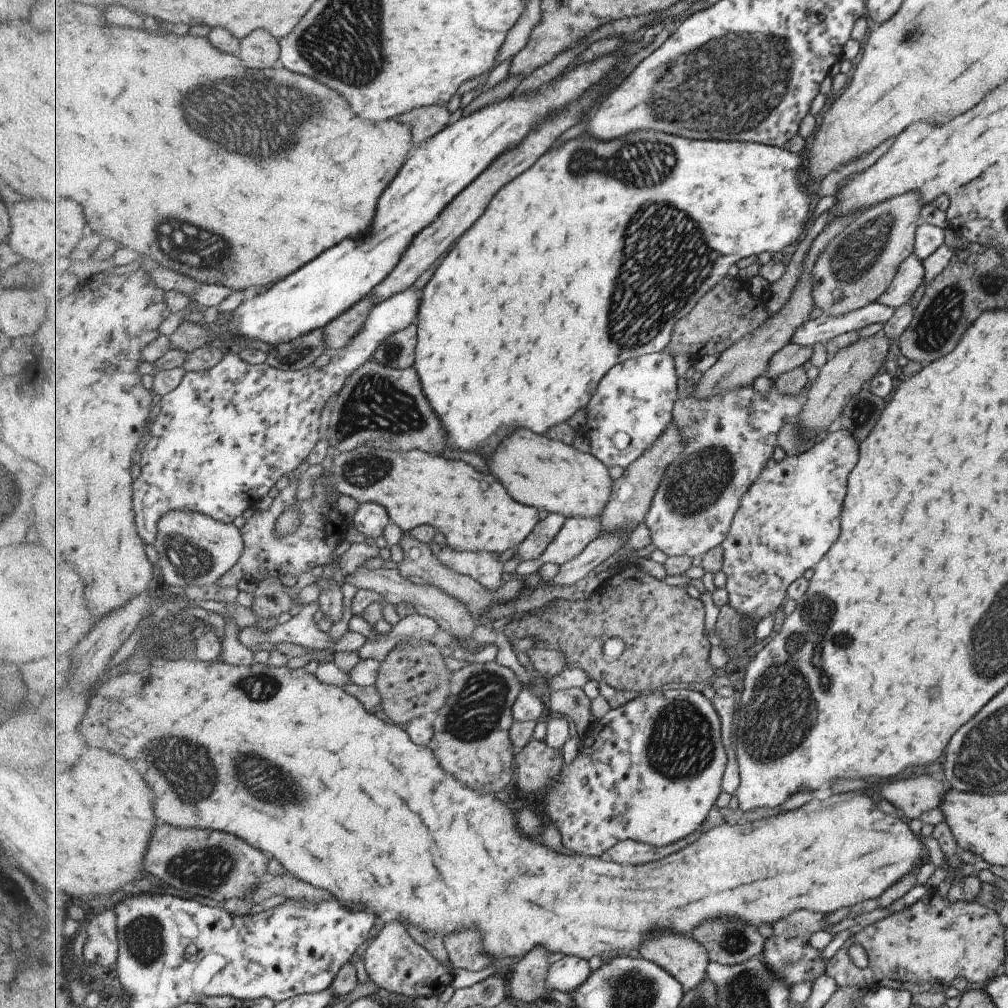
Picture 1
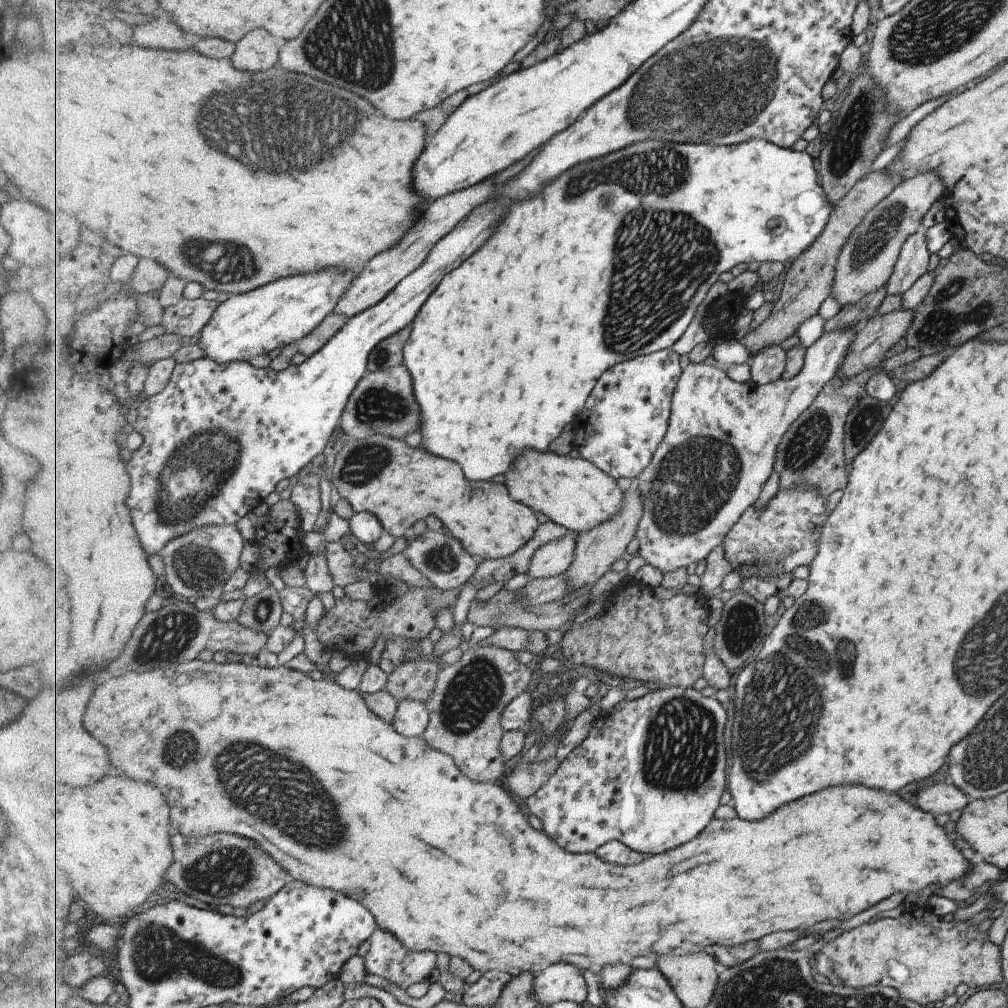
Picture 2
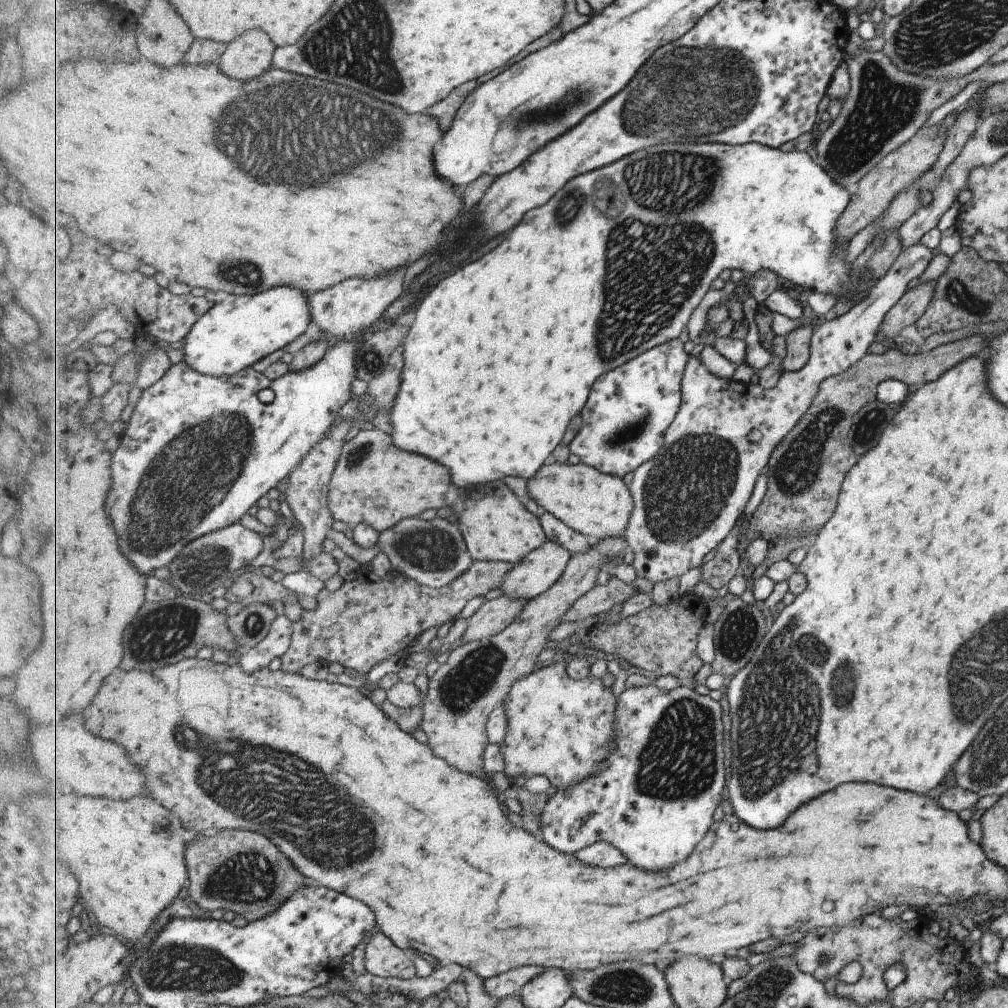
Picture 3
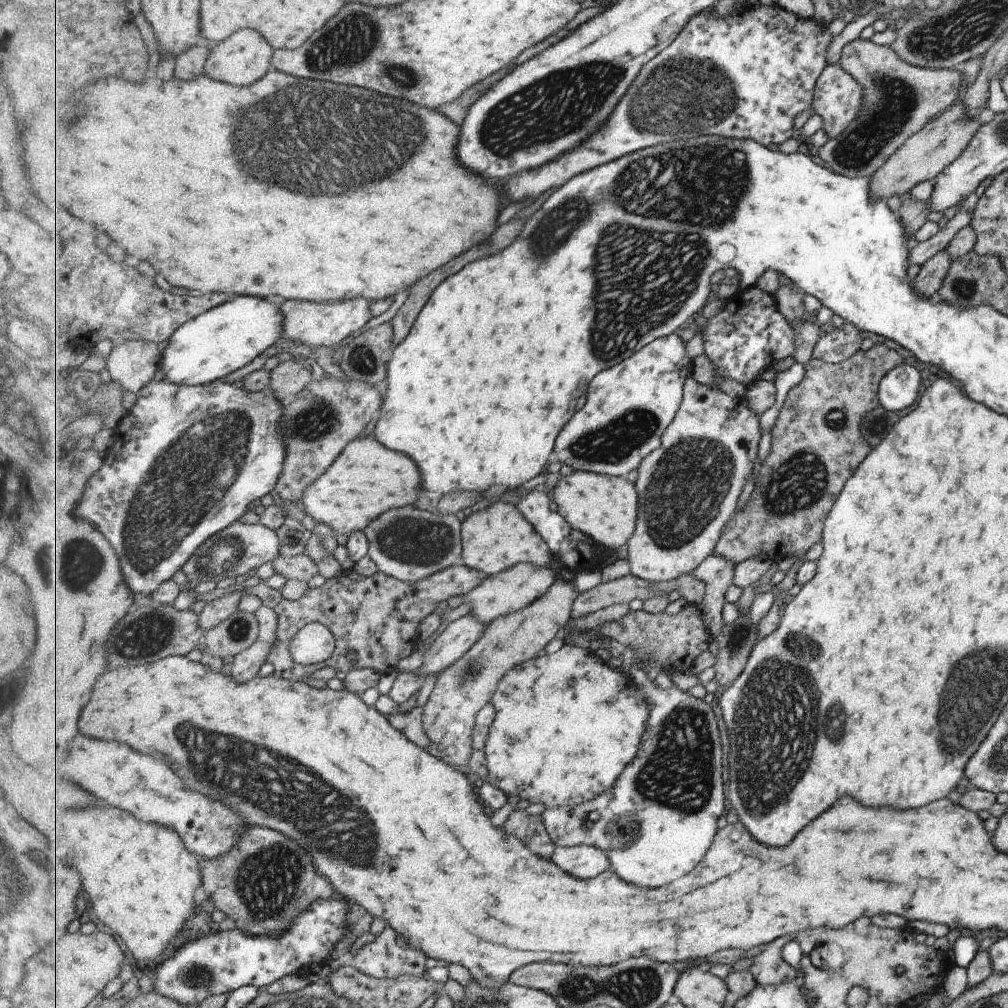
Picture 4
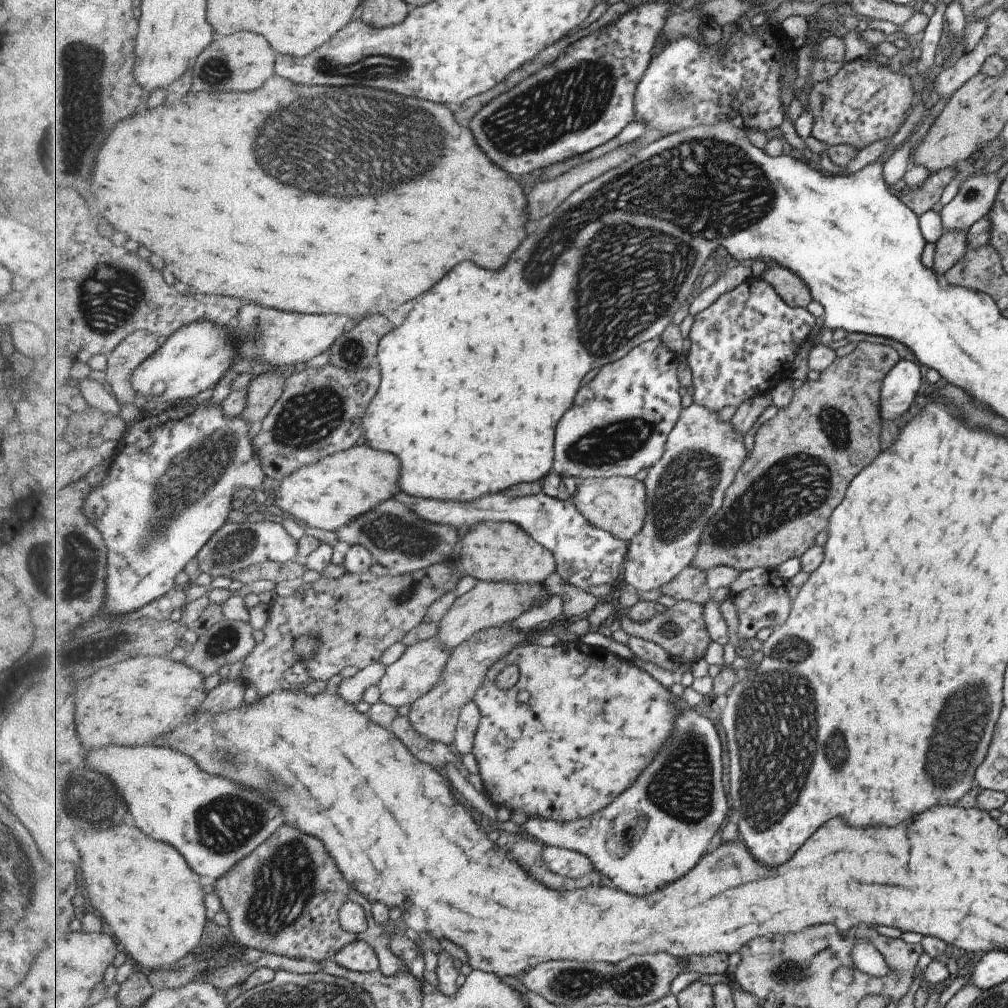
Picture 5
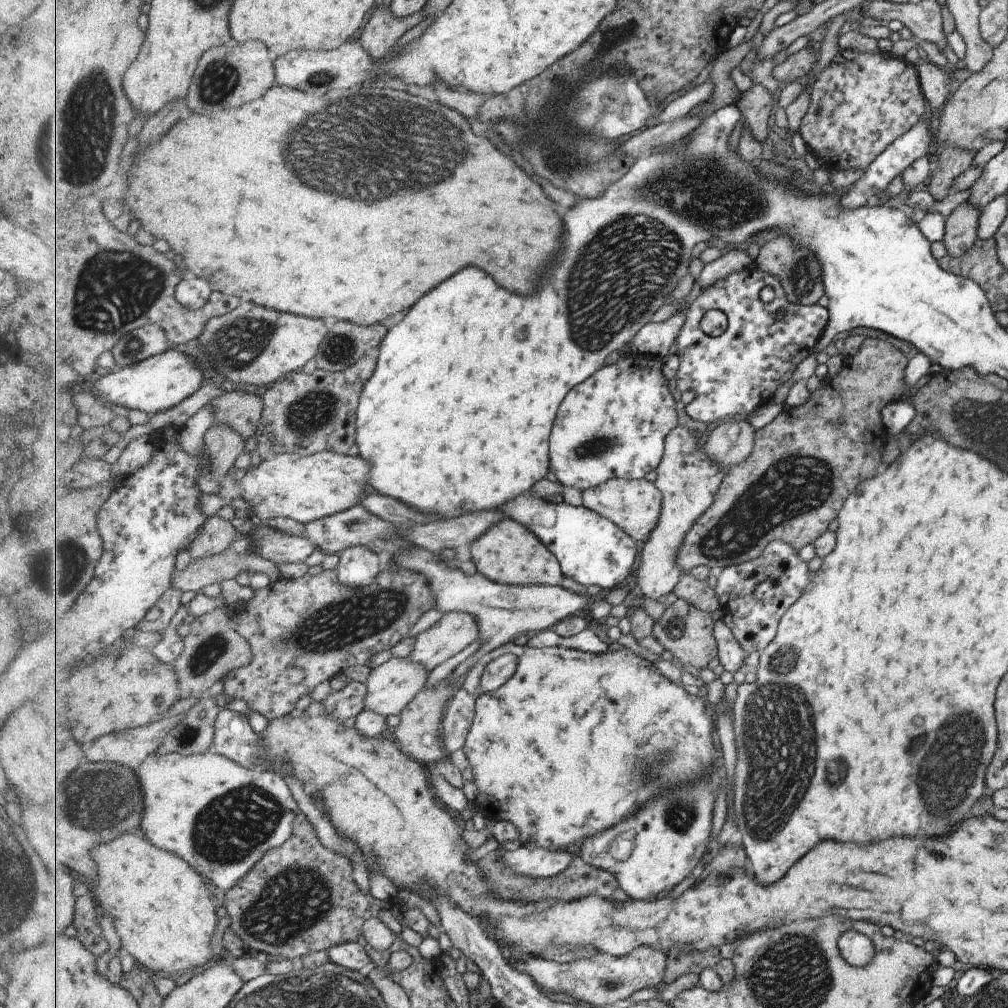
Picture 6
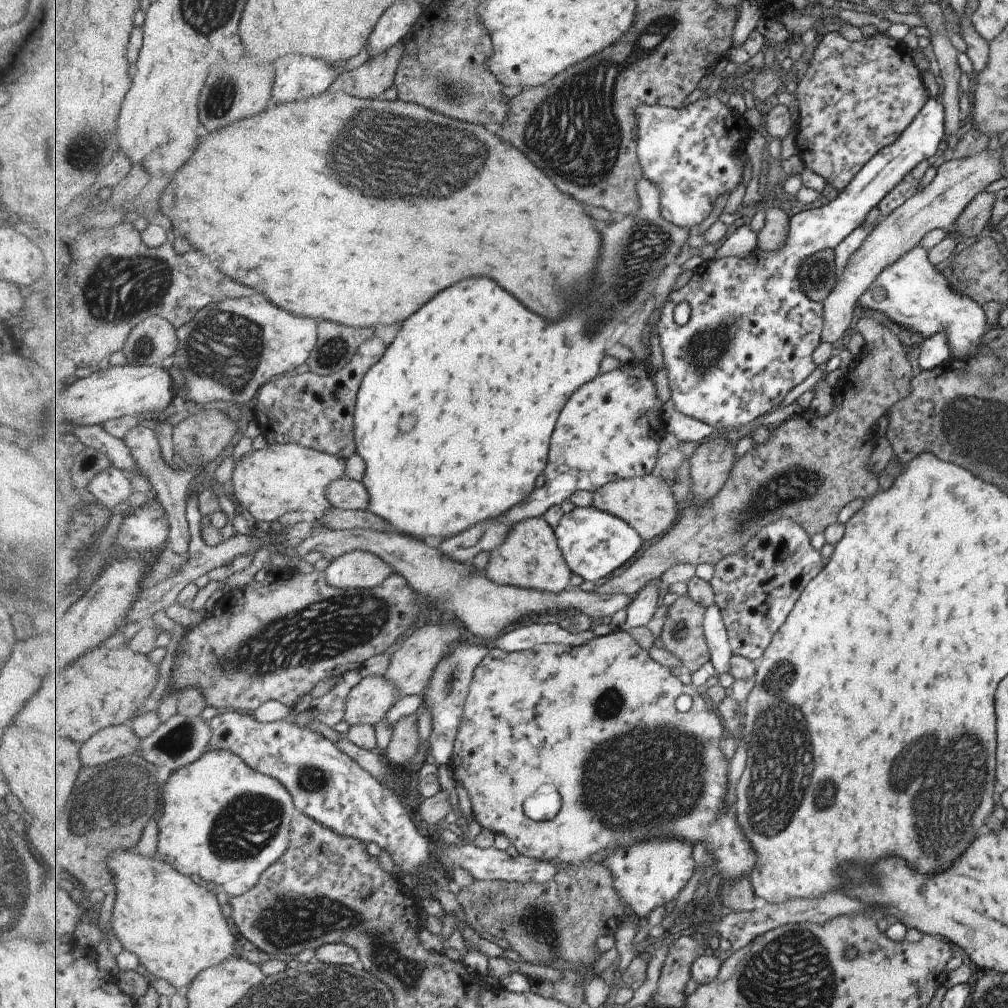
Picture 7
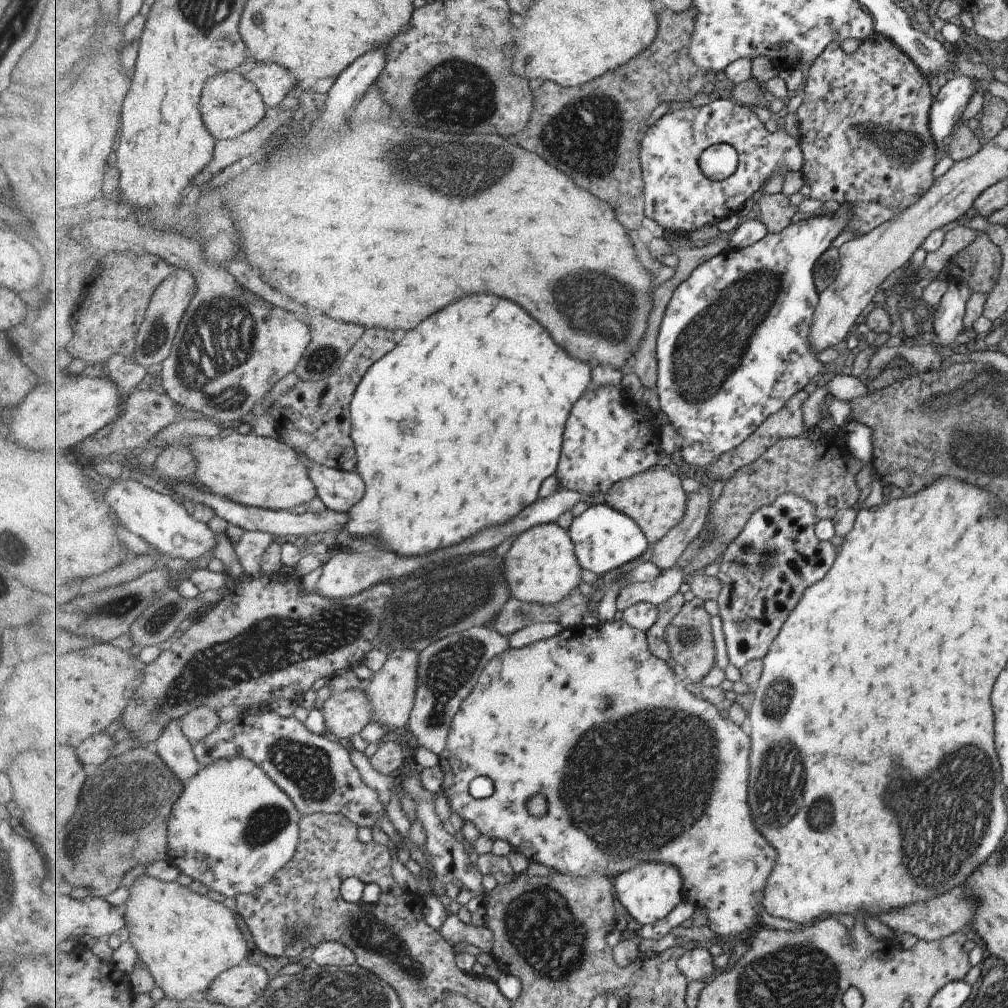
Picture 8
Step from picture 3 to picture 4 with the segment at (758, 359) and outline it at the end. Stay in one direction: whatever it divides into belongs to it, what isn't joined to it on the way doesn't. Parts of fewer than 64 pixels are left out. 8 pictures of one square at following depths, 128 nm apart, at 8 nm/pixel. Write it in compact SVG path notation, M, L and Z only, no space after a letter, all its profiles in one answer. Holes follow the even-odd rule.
M794 362L789 368L783 371L772 370L771 375L774 377L773 382L775 382L775 388L777 388L777 400L775 400L775 404L769 410L765 410L765 412L760 414L763 436L761 436L759 452L757 452L758 466L764 464L771 450L771 429L775 424L788 392L804 378L805 366Z

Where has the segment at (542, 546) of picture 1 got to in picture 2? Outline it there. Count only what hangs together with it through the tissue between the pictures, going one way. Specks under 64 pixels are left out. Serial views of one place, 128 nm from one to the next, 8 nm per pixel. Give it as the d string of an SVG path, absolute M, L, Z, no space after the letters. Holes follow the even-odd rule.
M549 519L540 524L529 544L520 548L514 555L502 559L486 559L469 583L483 588L493 582L507 582L517 574L527 573L535 553L552 540L563 538L568 528Z

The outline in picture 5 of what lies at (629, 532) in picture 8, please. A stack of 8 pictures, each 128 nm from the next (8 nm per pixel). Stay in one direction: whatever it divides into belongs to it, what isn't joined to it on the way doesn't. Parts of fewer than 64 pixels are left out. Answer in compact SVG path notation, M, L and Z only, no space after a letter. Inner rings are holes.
M543 492L513 498L507 494L493 494L473 502L443 502L443 500L427 499L410 507L429 522L457 528L461 528L463 524L472 527L483 520L516 522L532 534L537 542L553 551L556 573L568 583L587 590L587 586L613 582L612 586L615 587L623 582L628 543L590 523L578 512L571 499L562 502Z

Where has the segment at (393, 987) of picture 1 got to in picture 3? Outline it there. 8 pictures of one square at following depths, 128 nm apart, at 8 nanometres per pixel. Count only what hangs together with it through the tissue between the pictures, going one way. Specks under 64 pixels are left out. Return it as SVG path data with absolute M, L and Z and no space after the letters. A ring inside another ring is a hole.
M377 930L365 948L364 966L367 972L380 977L412 980L417 974L414 956L412 952L398 947L389 935Z

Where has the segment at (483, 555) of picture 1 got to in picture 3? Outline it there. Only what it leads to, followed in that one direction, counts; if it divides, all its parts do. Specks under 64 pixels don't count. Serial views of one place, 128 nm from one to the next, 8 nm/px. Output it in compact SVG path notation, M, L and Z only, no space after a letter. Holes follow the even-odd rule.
M418 517L406 518L380 533L380 542L377 545L381 545L390 558L391 568L395 573L430 587L441 588L453 584L468 572L475 561L457 522L451 524L436 517L430 521Z

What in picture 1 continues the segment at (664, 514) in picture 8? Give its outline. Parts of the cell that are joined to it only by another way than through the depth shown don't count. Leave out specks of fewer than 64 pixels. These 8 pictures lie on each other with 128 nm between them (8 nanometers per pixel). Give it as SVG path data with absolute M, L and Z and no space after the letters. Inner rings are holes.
M533 430L513 432L487 460L487 466L501 482L505 482L505 488L509 490L513 499L527 506L535 506L539 510L545 509L548 513L563 514L565 518L595 518L604 514L605 508L613 498L616 484L609 474L609 467L593 454L579 452L573 446L567 446L559 440L551 440L547 436L541 438L539 434L533 434Z

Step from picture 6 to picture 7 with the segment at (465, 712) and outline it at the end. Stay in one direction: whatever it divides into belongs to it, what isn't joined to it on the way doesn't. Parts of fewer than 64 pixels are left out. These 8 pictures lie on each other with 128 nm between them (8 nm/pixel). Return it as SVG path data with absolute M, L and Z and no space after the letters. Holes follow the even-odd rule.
M459 640L454 645L452 652L437 665L430 686L423 694L421 707L428 706L431 708L432 725L429 746L437 764L449 765L452 761L458 733L464 722L465 707L476 668L491 650L493 649L488 649L483 644L469 646L469 644L463 644L463 641Z

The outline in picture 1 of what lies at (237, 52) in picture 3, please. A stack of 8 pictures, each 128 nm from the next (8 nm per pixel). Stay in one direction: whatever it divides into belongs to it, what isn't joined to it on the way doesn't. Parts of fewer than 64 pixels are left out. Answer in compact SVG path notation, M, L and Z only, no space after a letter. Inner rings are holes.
M255 30L253 34L249 34L249 38L242 40L241 58L249 68L257 68L257 70L273 68L281 56L278 39L267 30Z

